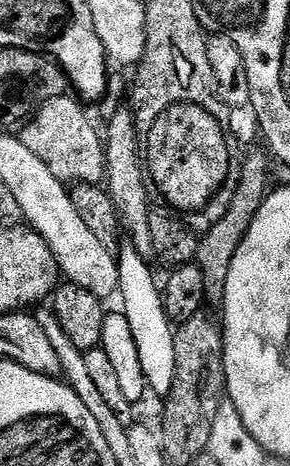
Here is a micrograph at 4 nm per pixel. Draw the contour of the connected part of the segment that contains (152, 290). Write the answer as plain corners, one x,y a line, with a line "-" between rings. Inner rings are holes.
130,242
125,243
118,253
120,265
120,286
118,289
119,299
124,299
122,311
126,322
130,322
130,330
134,333
134,342
138,345
138,356
142,358
142,372
146,374
146,382
149,389
157,392
160,398
167,397
170,386
174,386
174,338
176,333
174,325
169,320
164,309
164,297
161,285
156,284
156,276
148,269
149,261
140,255
139,250

